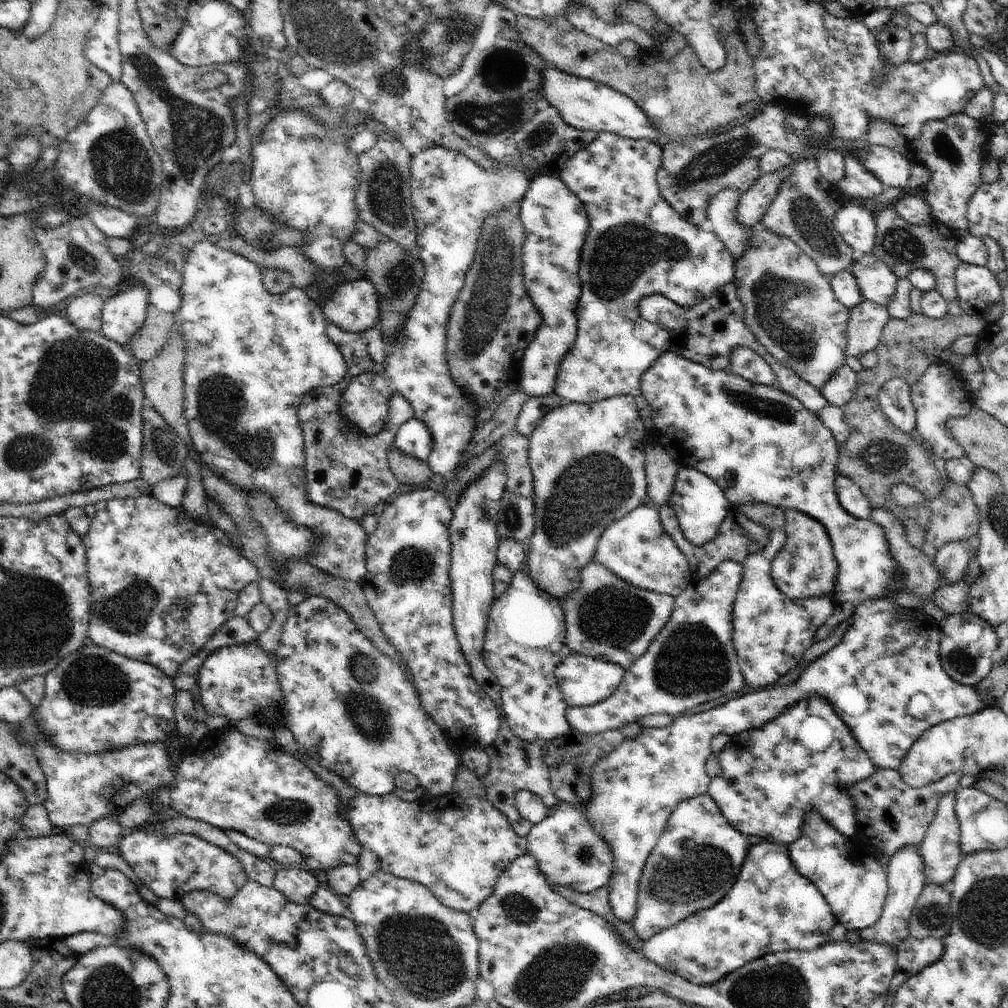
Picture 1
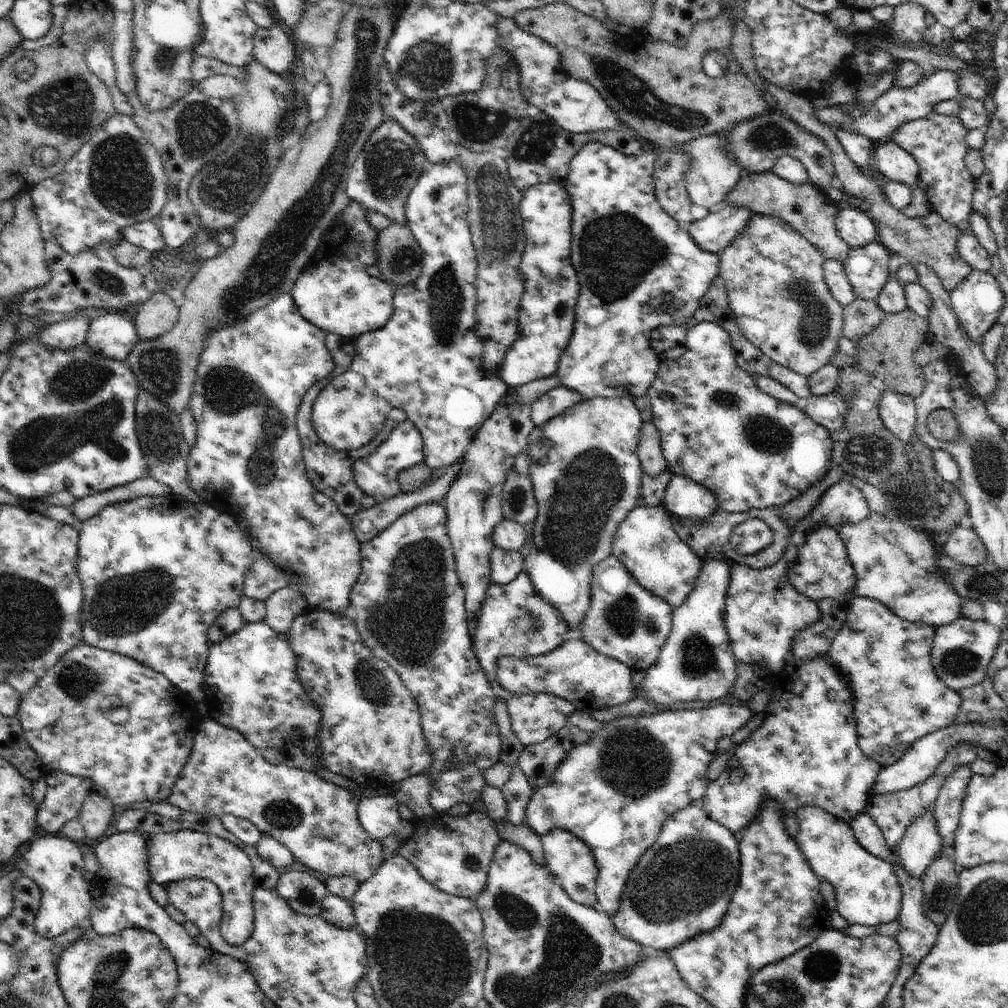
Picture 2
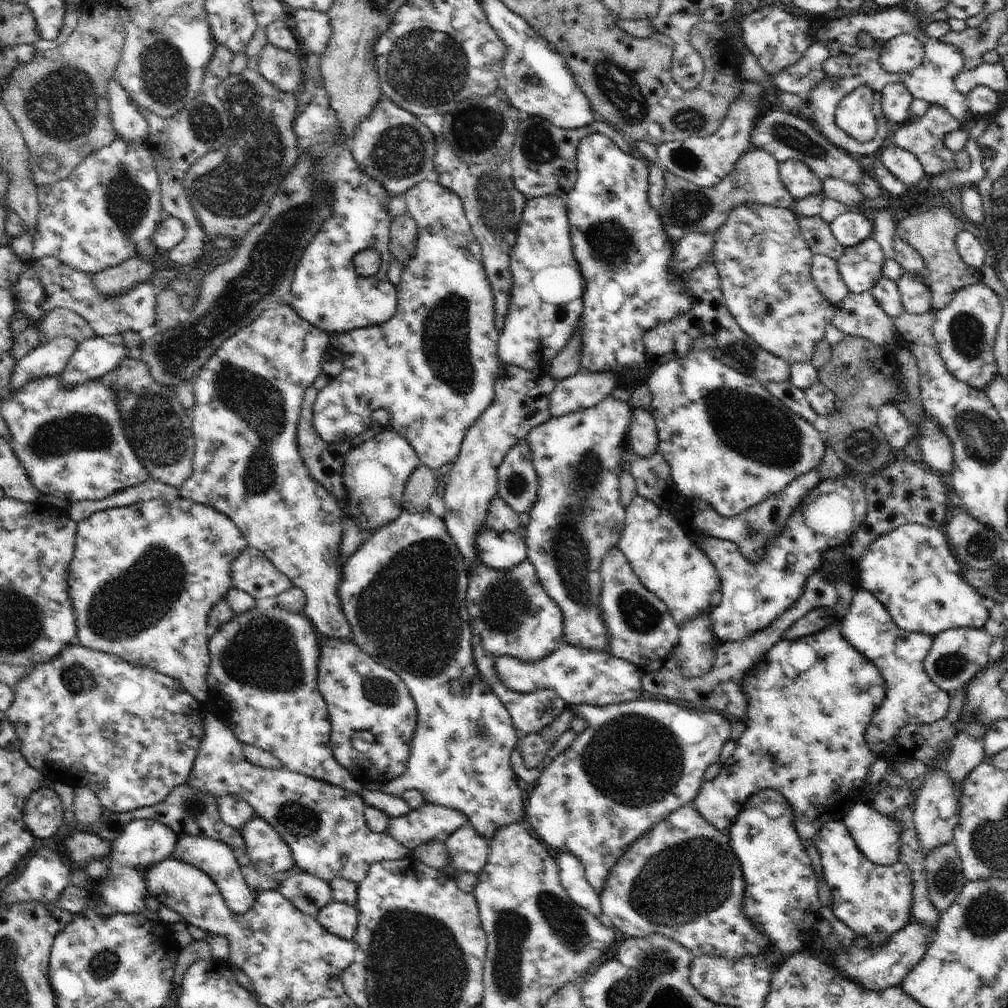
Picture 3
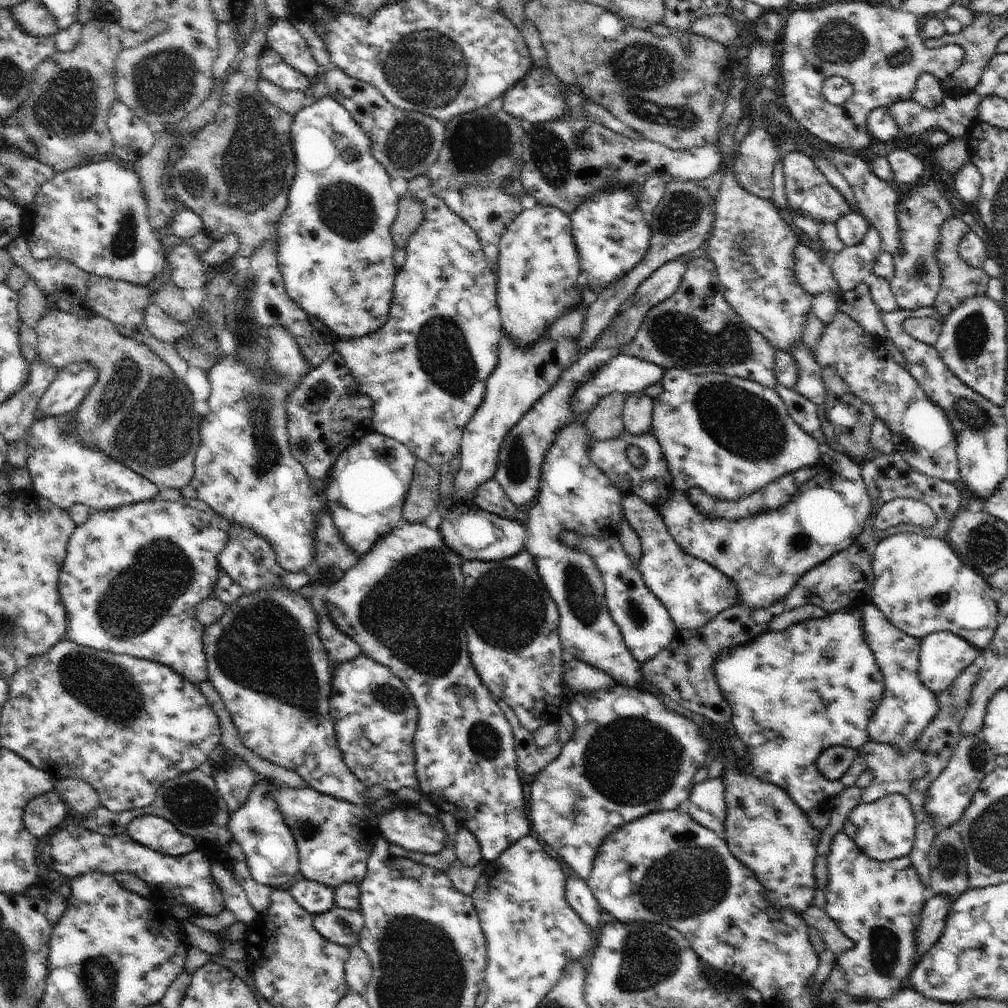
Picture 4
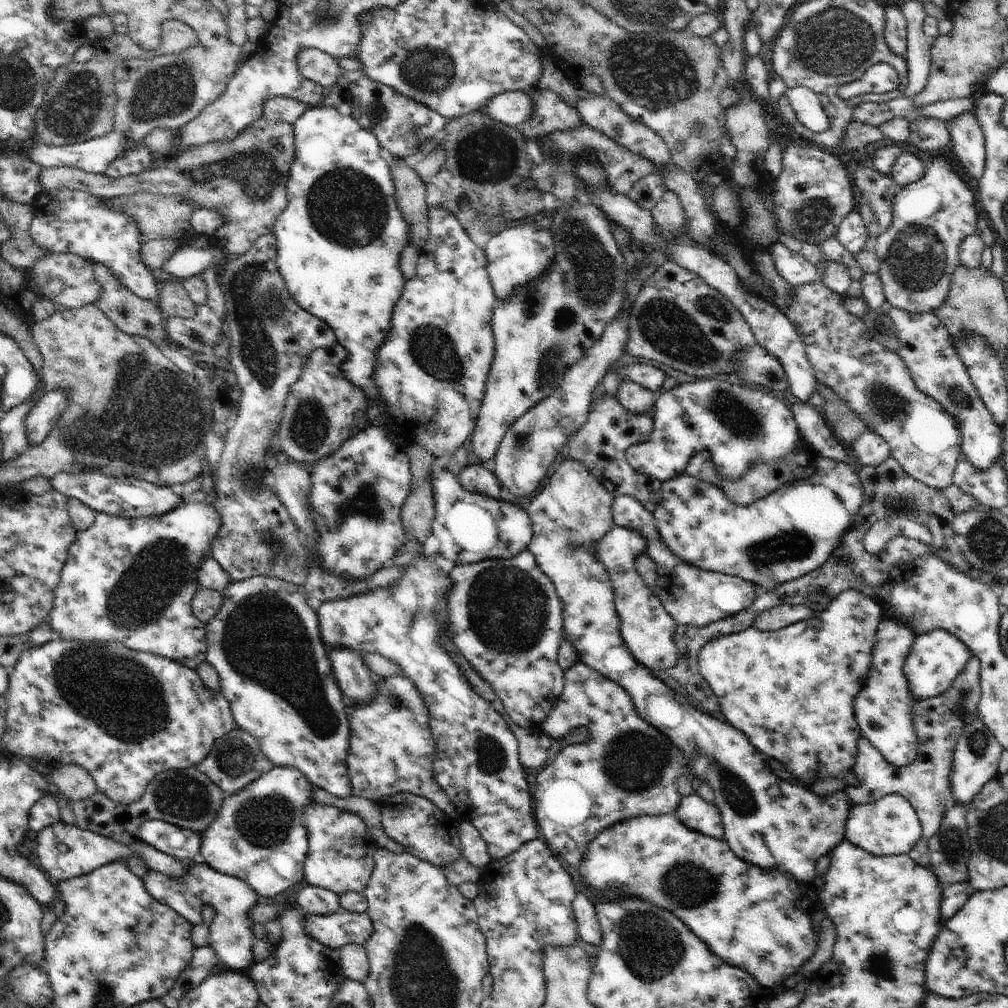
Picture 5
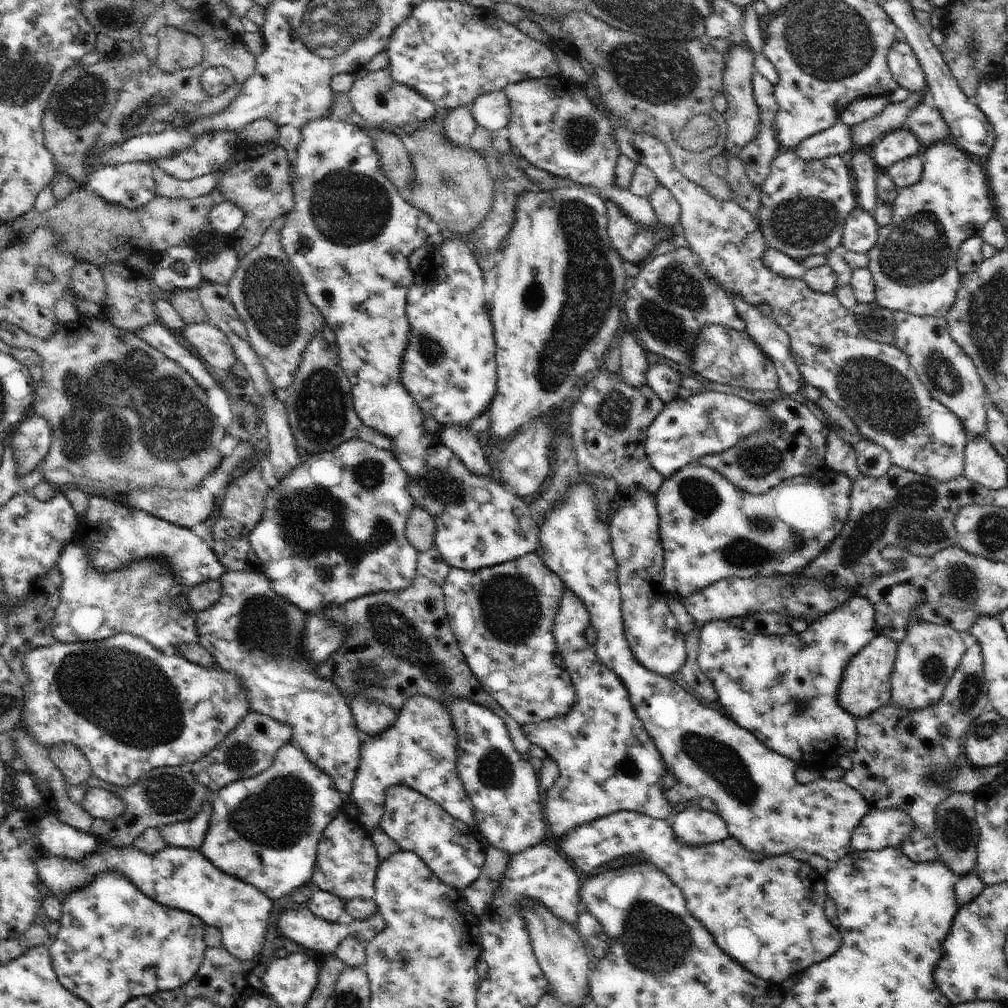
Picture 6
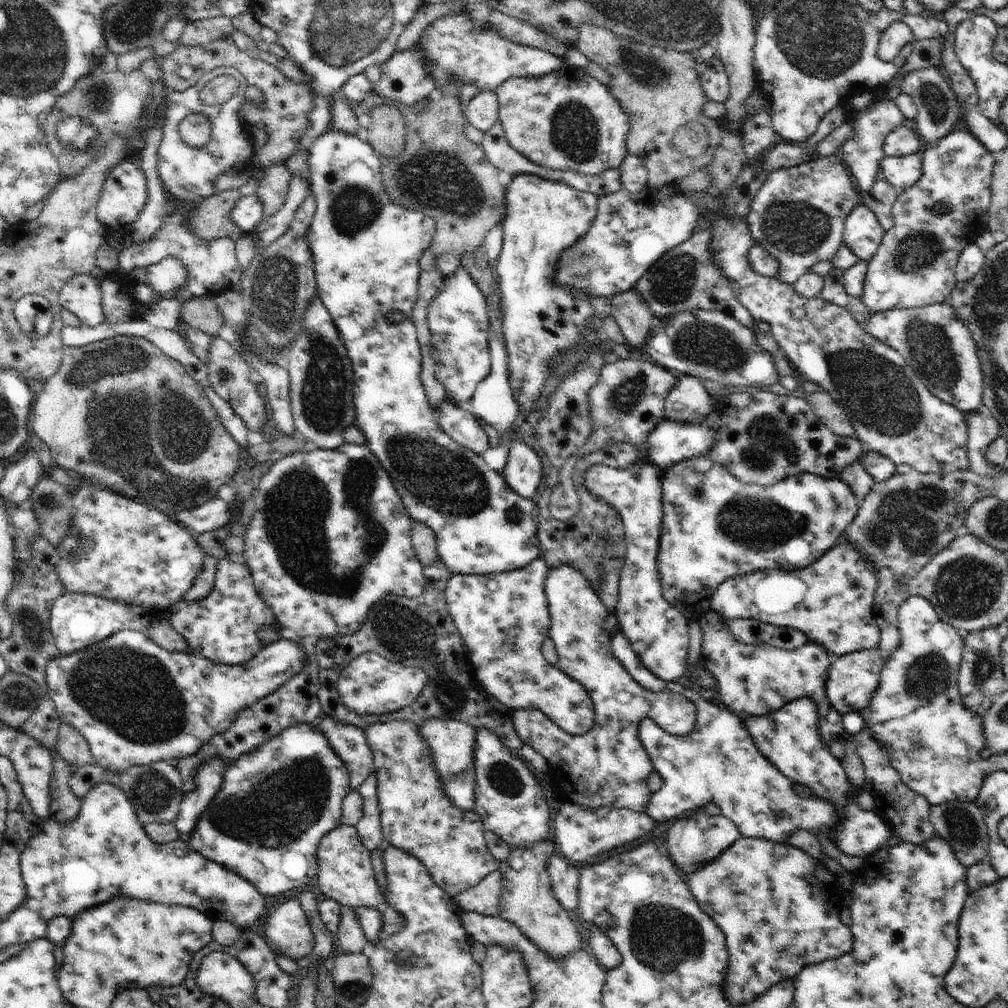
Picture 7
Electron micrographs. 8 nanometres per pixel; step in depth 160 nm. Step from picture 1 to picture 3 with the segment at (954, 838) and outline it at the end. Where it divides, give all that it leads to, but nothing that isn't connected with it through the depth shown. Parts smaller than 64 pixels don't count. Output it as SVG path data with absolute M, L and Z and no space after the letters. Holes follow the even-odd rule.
M968 722L964 730L955 737L947 766L944 768L952 784L964 784L972 770L983 762L984 734L987 729L988 726L982 726L980 722Z

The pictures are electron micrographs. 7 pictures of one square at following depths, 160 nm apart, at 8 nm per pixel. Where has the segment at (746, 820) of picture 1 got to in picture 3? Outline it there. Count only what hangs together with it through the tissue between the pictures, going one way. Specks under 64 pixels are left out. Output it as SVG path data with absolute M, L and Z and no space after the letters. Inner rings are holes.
M836 622L836 624L826 626L824 630L812 634L812 636L802 638L802 643L795 644L788 640L781 639L752 670L746 672L746 676L744 676L744 680L742 680L742 692L744 692L744 696L747 696L748 700L746 715L742 719L746 723L746 729L741 738L737 741L734 753L721 764L722 769L720 770L720 774L711 782L704 781L696 798L688 804L688 806L694 808L699 814L702 814L704 820L706 820L708 824L712 824L714 828L718 828L720 831L728 831L730 826L734 823L734 820L736 820L736 816L744 810L746 800L748 800L752 794L756 794L756 792L760 792L760 790L764 789L773 789L780 792L790 804L795 817L796 831L798 832L798 836L805 842L818 835L818 832L820 832L826 824L834 821L843 821L843 818L848 814L852 806L861 801L870 766L878 759L876 754L870 750L868 742L866 742L866 730L868 729L870 720L872 720L872 716L874 716L874 712L876 712L876 708L878 708L878 706L884 702L884 698L886 698L886 686L884 686L884 678L882 678L880 670L878 670L872 662L868 662L868 658L862 656L858 650L854 650L852 646L844 640L844 636L842 636L840 630L841 624Z

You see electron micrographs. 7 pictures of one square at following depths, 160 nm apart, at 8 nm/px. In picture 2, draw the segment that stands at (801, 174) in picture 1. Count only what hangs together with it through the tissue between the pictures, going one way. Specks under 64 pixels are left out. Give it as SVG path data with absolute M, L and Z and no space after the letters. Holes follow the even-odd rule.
M770 171L761 173L743 172L738 182L732 187L725 200L718 205L706 208L700 205L692 205L690 212L694 220L703 219L709 212L716 213L721 208L738 207L749 208L753 213L772 215L779 219L784 219L792 225L796 231L804 235L826 259L836 259L843 261L848 256L851 249L847 242L844 242L837 233L835 216L840 211L828 194L823 193L822 189L815 187L810 181L803 185L792 184L780 178L777 174Z

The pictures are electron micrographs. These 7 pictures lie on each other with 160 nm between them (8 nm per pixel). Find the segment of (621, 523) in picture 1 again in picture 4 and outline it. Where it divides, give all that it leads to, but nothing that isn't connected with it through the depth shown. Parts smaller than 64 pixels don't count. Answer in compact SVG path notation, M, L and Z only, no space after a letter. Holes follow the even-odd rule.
M623 494L622 516L636 532L642 545L642 556L636 566L648 589L664 604L677 631L702 628L720 612L738 605L736 584L714 566L686 554L670 536L658 510L637 495Z

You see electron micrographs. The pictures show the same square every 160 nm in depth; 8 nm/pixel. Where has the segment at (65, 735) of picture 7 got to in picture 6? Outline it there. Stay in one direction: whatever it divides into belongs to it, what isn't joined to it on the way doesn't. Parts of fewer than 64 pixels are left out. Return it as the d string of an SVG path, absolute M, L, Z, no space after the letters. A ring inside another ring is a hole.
M74 744L52 746L49 756L56 768L62 772L65 782L70 786L78 786L93 775L86 756Z

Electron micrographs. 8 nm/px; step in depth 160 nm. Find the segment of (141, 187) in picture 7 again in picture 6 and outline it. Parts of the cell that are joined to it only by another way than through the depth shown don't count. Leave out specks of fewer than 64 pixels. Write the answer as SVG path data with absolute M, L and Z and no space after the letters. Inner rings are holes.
M146 162L100 167L88 172L85 188L112 204L136 210L156 194L153 171L153 164Z

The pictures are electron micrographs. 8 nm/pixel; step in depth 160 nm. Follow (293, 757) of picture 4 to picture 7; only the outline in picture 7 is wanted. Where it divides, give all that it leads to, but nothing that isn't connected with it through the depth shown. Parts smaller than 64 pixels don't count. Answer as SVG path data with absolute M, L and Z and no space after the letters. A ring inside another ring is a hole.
M228 556L217 564L212 592L197 601L178 601L171 606L168 617L172 628L186 639L192 653L224 665L248 662L266 646L259 639L259 632L265 626L271 629L280 627L272 610L256 592L246 563L233 563ZM328 716L318 728L328 737L330 746L347 766L351 776L350 791L359 789L375 770L373 752L365 732L353 726L337 725Z

